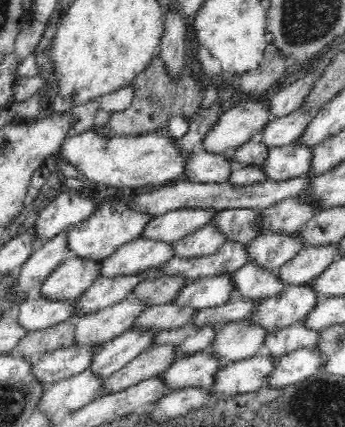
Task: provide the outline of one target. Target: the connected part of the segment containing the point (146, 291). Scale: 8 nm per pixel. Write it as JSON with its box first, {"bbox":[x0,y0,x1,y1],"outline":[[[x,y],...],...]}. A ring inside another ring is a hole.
{"bbox":[132,275,189,306],"outline":[[[160,275],[159,278],[141,282],[133,290],[132,296],[145,299],[149,306],[173,303],[179,292],[189,283],[187,275]]]}

